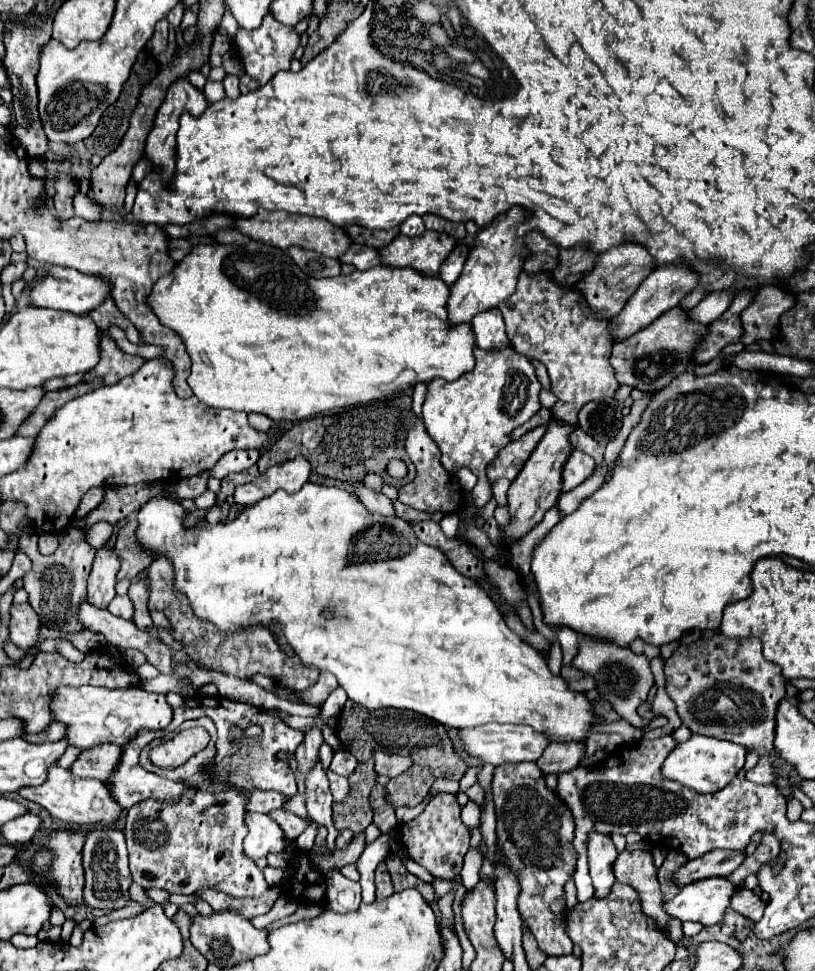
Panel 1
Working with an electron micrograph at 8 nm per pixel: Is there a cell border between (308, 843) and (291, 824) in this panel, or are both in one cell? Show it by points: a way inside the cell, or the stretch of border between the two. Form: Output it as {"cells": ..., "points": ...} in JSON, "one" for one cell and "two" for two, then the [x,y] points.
{"cells":"two","points":[[296,842],[297,838],[307,828],[308,823]]}

